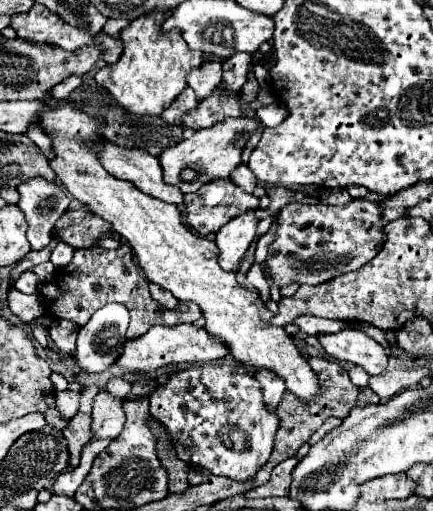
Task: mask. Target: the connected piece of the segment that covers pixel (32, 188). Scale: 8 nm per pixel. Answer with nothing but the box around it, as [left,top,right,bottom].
[17,177,69,251]

